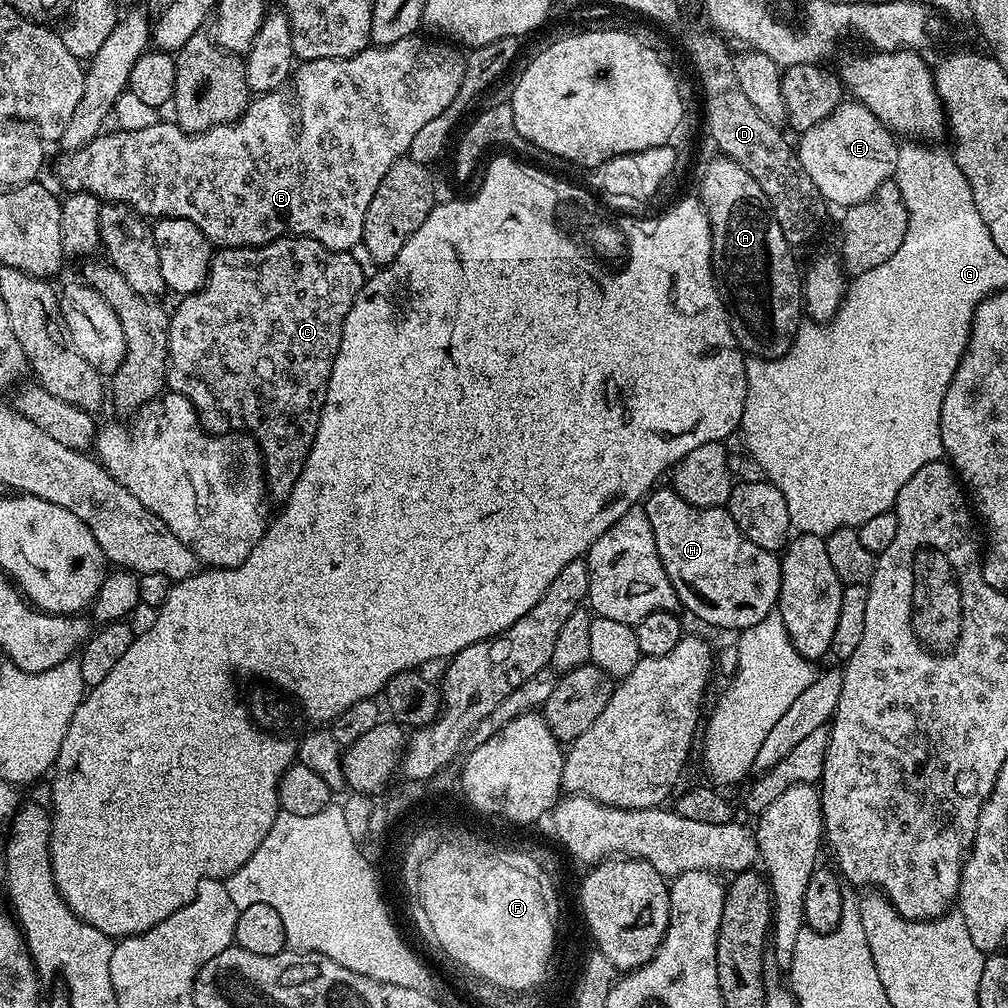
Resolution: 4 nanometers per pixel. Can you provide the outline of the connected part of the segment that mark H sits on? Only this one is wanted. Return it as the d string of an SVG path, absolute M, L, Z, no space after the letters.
M670 486L653 488L643 501L642 507L646 518L650 518L650 530L654 530L654 542L658 546L658 558L662 558L662 566L674 586L676 599L681 609L684 607L686 611L693 612L702 623L709 624L712 628L736 628L735 630L756 626L758 622L762 622L762 618L770 615L774 610L774 605L777 603L780 591L780 556L777 553L762 550L762 546L754 546L754 542L750 542L750 538L746 538L742 534L742 530L738 530L738 526L734 522L732 515L728 513L727 507L699 508L690 502L686 502L686 498L682 498Z

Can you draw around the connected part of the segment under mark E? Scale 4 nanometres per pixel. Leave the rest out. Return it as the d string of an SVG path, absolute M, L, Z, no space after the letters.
M851 98L845 99L833 112L810 130L799 133L800 144L795 145L796 156L802 162L802 170L810 174L810 182L818 186L829 205L840 204L841 209L854 206L858 202L868 200L888 180L896 175L898 162L898 140L884 123L871 112L865 104Z

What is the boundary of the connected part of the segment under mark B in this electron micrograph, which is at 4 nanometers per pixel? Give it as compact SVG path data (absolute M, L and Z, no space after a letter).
M420 34L407 36L387 46L369 46L358 54L346 58L318 58L303 61L293 71L287 86L281 86L275 92L261 92L255 98L249 99L247 110L234 124L214 126L205 132L183 132L180 125L175 122L169 124L157 122L129 132L115 130L116 132L101 134L78 150L64 152L61 160L56 164L56 176L60 179L61 186L68 192L89 192L101 202L125 204L145 218L166 216L186 218L186 222L194 222L194 226L198 226L198 230L202 230L202 234L206 234L206 238L220 248L245 248L245 246L277 240L280 236L305 236L314 238L314 242L322 242L322 246L330 250L349 251L364 239L366 210L370 210L370 198L374 198L374 190L378 190L378 182L386 178L386 170L390 170L394 162L407 157L410 142L414 142L414 134L419 134L422 126L428 125L433 118L438 118L438 114L442 114L442 110L446 110L446 106L454 102L462 86L465 53L451 43L441 42L436 38L423 40L422 36Z

